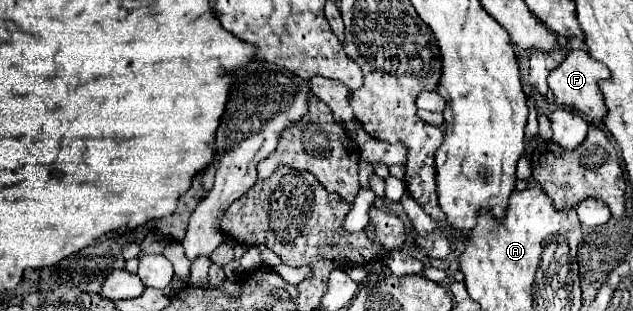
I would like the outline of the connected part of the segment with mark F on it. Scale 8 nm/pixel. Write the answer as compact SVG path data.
M573 49L567 53L565 61L551 73L551 77L547 81L549 81L549 89L555 95L557 105L569 107L577 113L583 113L583 115L595 119L595 121L603 121L607 115L607 107L603 101L603 93L599 89L599 81L607 81L609 77L611 75L609 75L609 69L605 65L595 61L589 53Z

